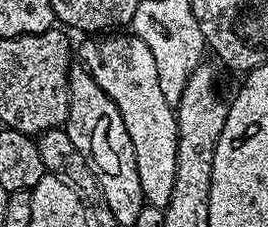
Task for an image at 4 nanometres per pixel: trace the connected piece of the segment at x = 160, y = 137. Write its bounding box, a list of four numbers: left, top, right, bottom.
[82,33,178,205]

